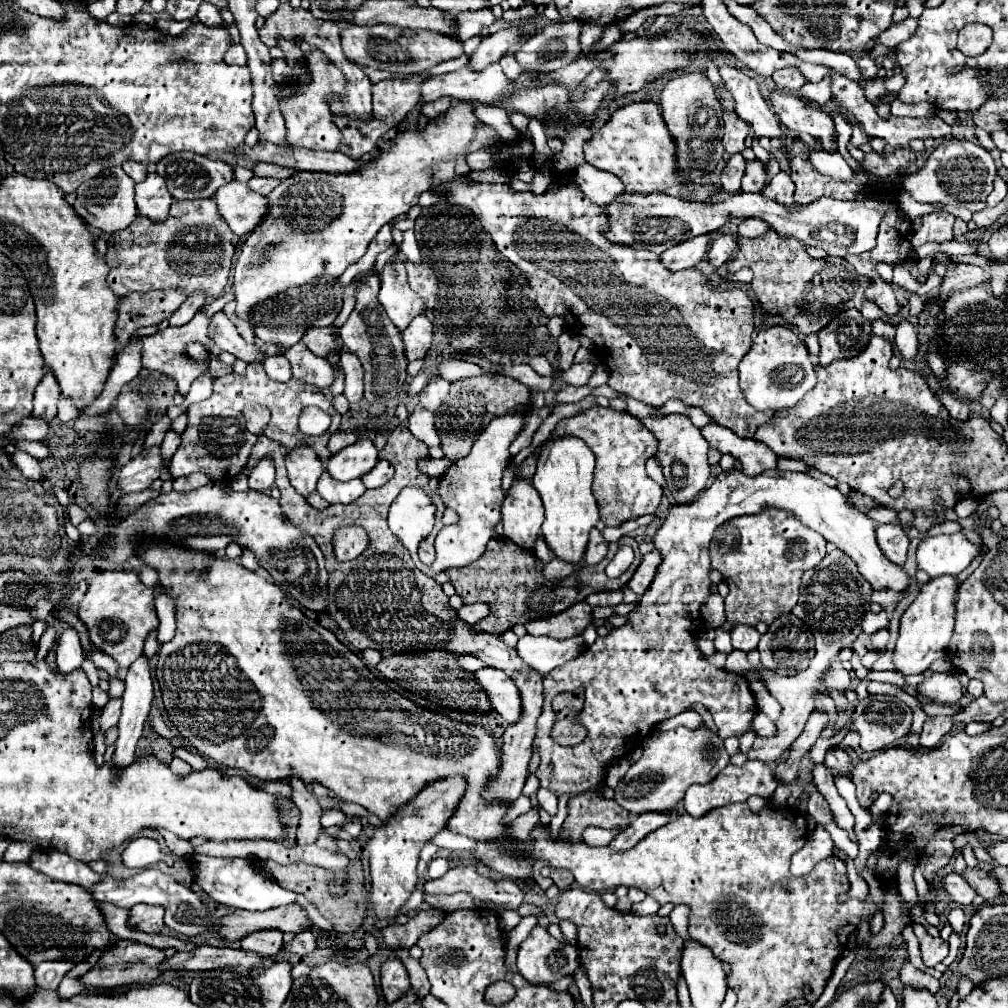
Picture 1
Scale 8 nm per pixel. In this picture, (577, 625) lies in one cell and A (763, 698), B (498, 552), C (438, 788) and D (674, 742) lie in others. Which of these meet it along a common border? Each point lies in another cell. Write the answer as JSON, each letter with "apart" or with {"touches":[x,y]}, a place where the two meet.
{"A":"apart","B":{"touches":[555,613]},"C":"apart","D":"apart"}

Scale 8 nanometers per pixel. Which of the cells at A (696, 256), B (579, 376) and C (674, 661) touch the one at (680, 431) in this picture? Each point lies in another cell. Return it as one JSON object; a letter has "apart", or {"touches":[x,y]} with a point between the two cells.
{"A":"apart","B":"apart","C":{"touches":[697,495]}}

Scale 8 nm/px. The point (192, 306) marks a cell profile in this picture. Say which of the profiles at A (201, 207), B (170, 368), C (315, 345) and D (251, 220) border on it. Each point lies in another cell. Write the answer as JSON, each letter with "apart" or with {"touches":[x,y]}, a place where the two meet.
{"A":{"touches":[201,292]},"B":{"touches":[186,322]},"C":"apart","D":"apart"}

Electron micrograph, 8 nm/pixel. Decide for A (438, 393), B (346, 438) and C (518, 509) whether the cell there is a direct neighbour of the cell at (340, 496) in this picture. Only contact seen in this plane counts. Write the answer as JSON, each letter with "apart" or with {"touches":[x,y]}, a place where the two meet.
{"A":"apart","B":"apart","C":"apart"}

